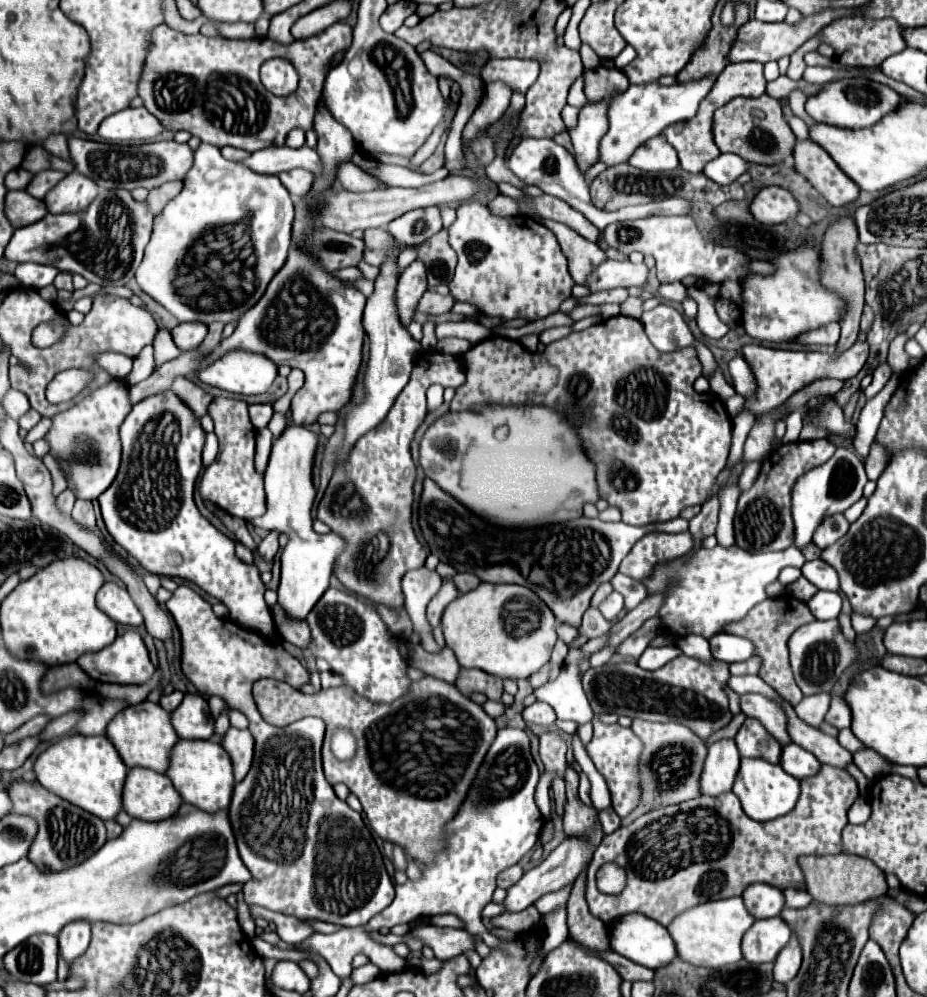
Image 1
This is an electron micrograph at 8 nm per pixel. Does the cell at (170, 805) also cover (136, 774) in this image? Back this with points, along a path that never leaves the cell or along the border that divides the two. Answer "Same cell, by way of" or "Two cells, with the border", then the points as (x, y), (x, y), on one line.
Same cell, by way of (150, 792)

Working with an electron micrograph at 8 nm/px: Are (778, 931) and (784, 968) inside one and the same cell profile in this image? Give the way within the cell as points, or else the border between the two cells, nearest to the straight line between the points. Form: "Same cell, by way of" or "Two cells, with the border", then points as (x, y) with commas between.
Two cells, with the border (774, 962), (775, 959), (779, 956), (779, 953), (785, 948), (785, 945), (787, 945), (787, 943), (791, 940), (793, 931)

